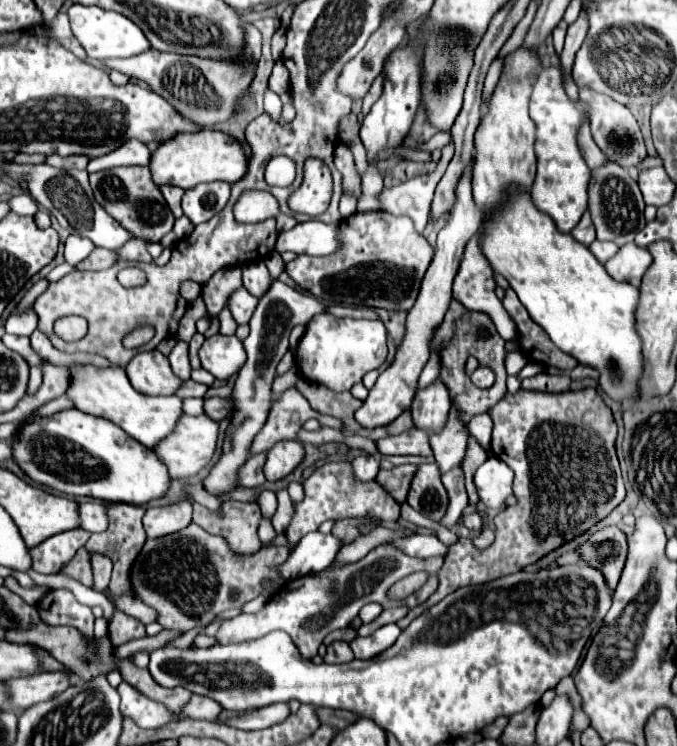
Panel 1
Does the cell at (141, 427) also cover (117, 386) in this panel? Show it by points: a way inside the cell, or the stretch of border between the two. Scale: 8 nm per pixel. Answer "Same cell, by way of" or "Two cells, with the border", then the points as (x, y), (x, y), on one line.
Same cell, by way of (135, 405)

